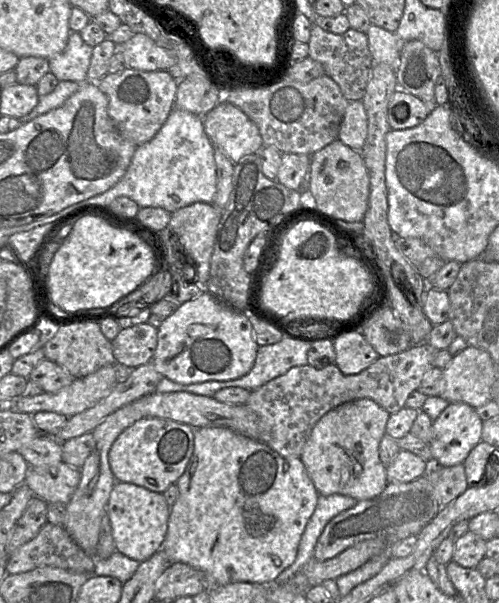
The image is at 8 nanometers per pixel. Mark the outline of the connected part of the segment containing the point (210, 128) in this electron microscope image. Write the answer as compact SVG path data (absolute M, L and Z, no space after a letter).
M220 102L202 118L204 130L213 145L234 164L263 147L256 124L229 102Z

